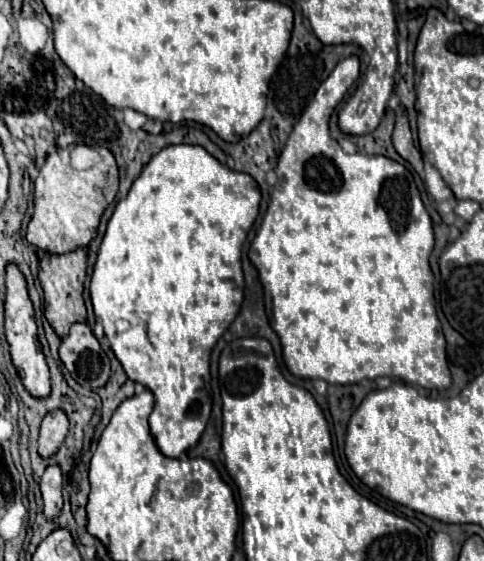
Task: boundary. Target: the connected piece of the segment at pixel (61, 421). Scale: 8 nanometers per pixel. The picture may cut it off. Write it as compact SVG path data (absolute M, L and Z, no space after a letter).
M63 410L49 412L41 422L39 432L39 454L41 456L53 456L59 448L59 444L65 440L65 434L69 432L69 420Z

